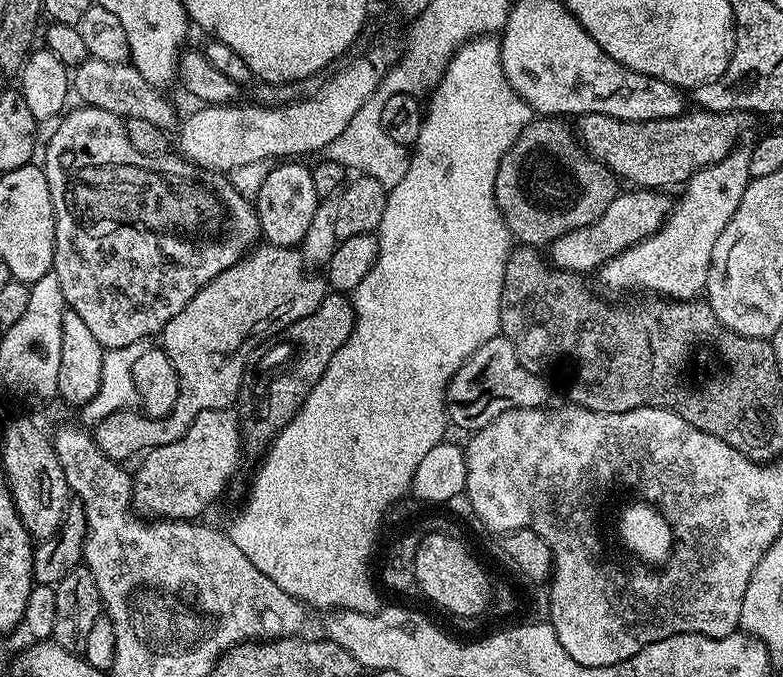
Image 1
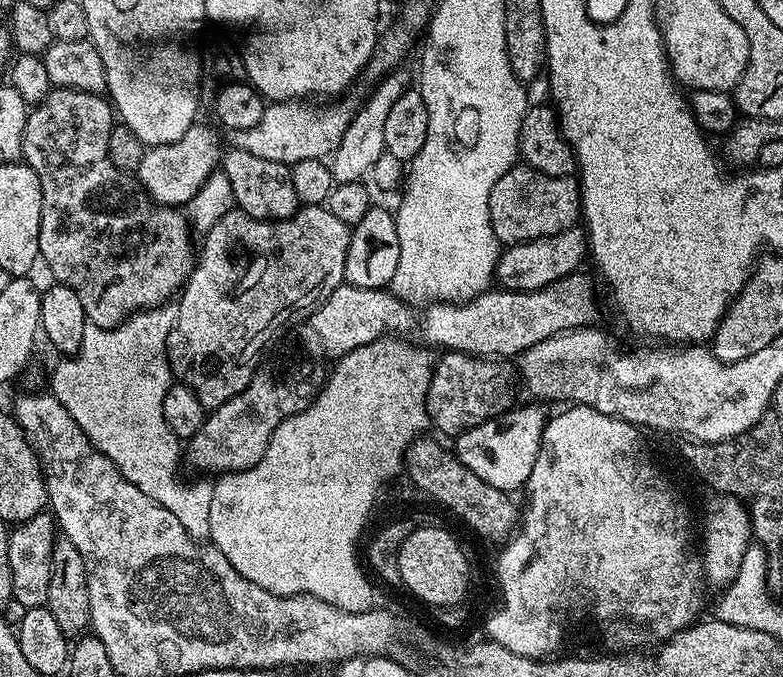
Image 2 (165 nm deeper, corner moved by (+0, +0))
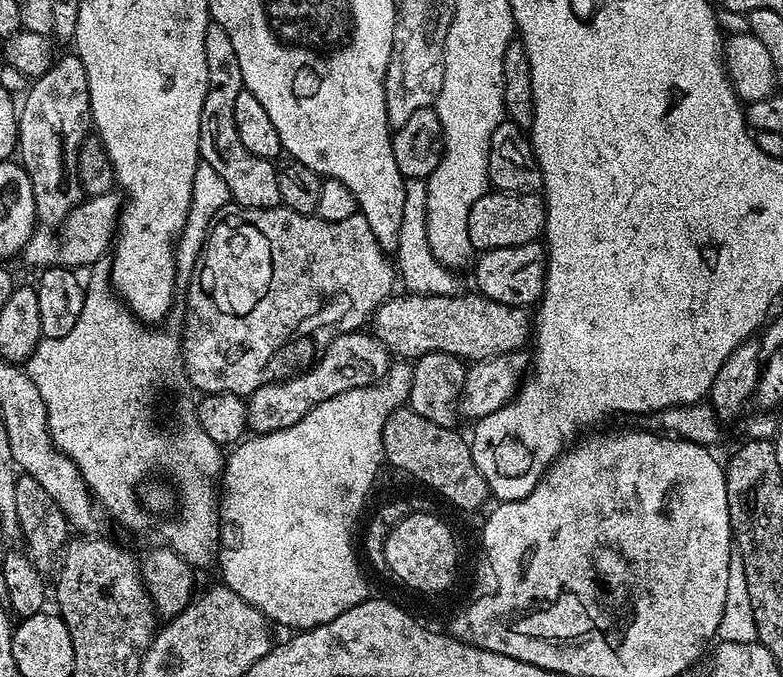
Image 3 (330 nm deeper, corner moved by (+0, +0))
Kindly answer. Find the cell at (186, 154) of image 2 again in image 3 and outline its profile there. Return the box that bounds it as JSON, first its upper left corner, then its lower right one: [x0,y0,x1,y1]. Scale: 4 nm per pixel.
[22,191,121,270]

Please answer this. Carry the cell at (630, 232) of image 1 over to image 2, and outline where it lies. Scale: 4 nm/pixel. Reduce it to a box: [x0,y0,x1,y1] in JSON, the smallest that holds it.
[495,227,588,292]

